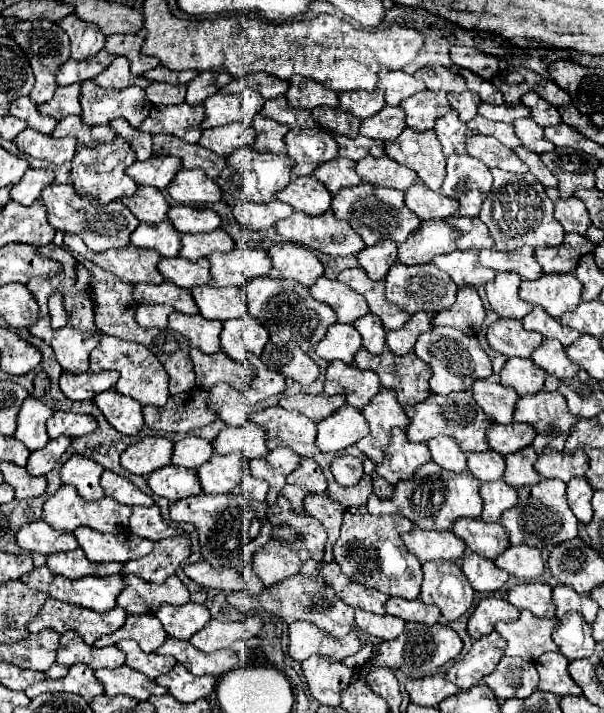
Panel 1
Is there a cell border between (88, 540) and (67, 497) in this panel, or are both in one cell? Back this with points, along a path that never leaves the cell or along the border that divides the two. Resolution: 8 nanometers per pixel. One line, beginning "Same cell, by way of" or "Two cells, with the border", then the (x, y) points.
Two cells, with the border (73, 534), (73, 531), (75, 531), (75, 529), (78, 529), (82, 526), (95, 529), (95, 531), (99, 531), (99, 533), (117, 534), (128, 530)

